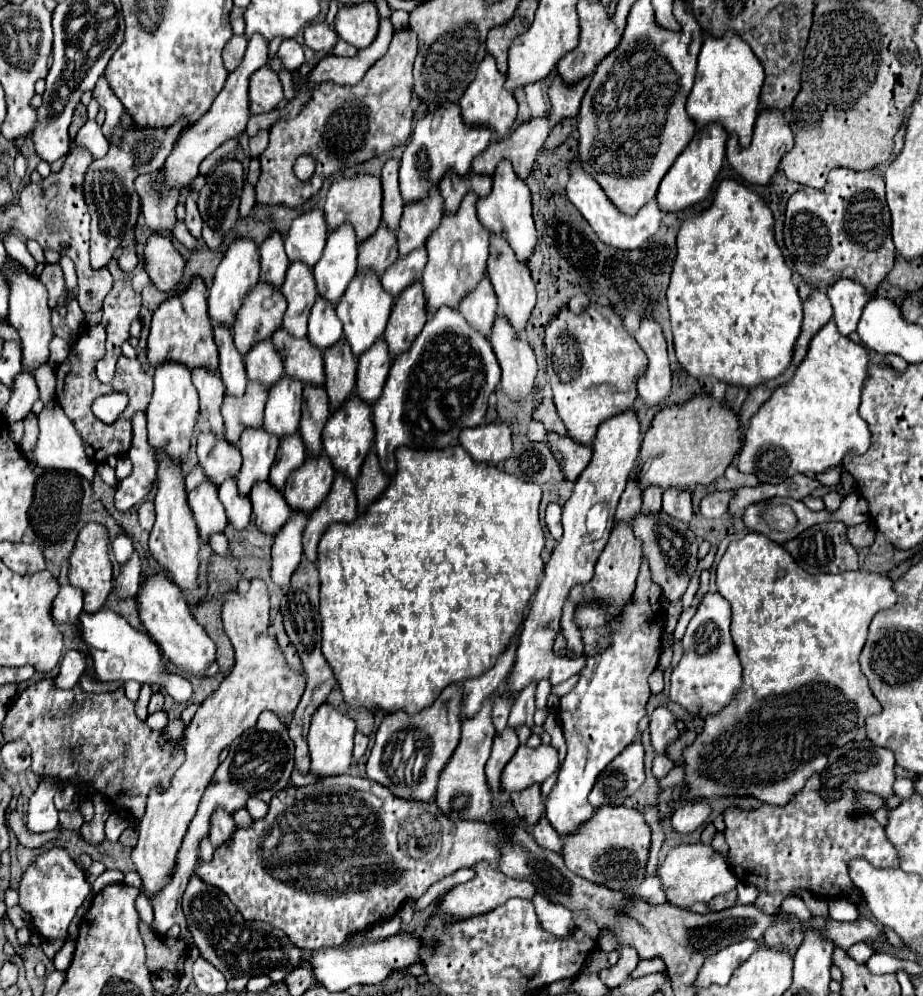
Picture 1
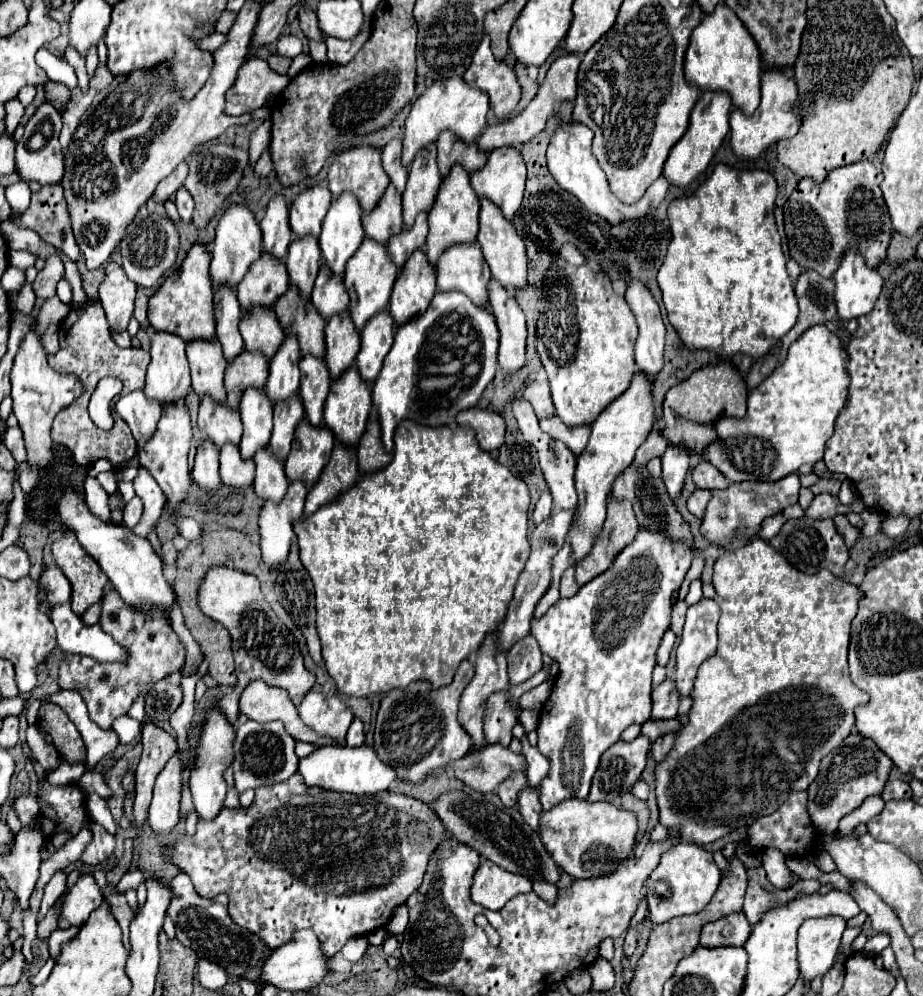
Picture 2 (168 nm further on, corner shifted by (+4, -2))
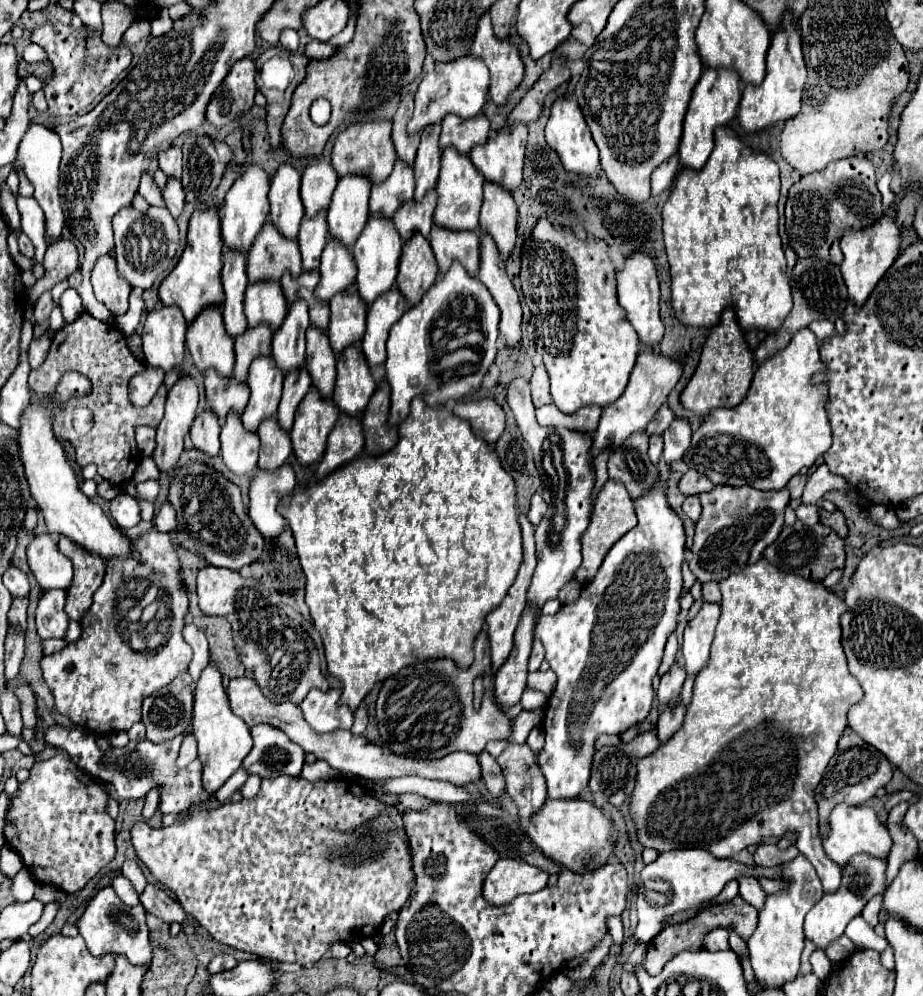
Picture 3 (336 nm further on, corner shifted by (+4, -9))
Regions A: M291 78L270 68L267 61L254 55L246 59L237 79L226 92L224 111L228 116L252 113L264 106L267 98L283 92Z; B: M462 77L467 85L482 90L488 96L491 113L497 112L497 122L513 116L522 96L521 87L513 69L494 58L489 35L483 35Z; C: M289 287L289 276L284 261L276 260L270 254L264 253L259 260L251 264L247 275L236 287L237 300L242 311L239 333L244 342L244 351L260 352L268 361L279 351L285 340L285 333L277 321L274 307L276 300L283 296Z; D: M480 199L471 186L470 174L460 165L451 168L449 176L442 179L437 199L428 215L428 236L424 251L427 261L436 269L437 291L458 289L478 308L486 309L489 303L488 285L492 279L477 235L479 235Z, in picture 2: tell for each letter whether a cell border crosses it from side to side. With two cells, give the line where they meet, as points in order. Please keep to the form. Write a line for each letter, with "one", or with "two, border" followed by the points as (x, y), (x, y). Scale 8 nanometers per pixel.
A: one
B: one
C: two, border (273, 308), (255, 306), (242, 315)
D: two, border (476, 243), (457, 243), (451, 245), (437, 259), (436, 268)

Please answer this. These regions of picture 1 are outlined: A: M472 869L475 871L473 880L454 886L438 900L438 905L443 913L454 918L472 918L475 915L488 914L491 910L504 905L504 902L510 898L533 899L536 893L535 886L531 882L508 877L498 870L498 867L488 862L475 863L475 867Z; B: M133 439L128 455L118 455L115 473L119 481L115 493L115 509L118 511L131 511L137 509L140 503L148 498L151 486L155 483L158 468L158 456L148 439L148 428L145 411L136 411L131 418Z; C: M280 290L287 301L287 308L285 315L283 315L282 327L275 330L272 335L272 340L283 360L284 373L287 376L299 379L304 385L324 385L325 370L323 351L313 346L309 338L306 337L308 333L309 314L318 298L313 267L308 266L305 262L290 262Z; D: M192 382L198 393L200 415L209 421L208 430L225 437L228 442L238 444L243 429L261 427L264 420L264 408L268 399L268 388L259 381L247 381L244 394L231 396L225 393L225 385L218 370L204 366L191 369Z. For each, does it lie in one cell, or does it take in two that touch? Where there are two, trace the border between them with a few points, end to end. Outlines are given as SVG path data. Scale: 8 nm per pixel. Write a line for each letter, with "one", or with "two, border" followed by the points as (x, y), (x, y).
A: one
B: two, border (128, 455), (131, 462), (131, 472), (120, 479)
C: two, border (282, 327), (295, 337), (305, 337)
D: two, border (226, 394), (222, 399), (220, 407), (224, 436)

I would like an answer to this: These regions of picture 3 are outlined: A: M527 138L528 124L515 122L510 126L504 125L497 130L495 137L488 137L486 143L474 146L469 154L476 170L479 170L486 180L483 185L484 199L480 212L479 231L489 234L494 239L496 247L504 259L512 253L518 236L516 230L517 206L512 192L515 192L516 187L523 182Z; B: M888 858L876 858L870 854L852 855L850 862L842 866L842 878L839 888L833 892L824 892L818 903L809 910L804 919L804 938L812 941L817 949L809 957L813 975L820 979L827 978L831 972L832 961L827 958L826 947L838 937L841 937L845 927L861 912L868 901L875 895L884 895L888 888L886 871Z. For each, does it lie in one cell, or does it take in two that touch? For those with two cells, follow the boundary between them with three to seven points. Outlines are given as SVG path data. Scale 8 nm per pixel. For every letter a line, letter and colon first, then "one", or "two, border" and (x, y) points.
A: two, border (486, 182), (497, 182), (511, 192)
B: one

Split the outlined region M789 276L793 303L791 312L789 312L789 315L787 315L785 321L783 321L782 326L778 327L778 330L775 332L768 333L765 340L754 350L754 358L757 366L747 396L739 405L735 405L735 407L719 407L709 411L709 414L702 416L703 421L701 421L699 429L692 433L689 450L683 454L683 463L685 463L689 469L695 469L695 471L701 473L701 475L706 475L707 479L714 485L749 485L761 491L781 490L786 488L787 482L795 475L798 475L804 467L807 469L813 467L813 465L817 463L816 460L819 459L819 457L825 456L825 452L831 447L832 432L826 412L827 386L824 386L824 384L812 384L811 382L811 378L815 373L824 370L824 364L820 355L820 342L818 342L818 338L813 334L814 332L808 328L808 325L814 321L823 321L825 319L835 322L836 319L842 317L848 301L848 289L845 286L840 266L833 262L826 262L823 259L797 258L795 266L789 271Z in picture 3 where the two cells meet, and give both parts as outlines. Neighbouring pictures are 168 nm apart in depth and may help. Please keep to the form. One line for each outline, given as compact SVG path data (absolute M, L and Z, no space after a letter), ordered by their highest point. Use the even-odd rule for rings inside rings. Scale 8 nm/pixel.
M797 258L795 266L789 271L790 285L792 289L792 309L787 315L782 326L773 333L768 333L765 340L754 350L754 358L757 365L766 362L771 355L787 347L795 333L814 321L828 320L835 322L843 316L848 301L848 289L845 286L840 266L833 262L826 262L818 258Z
M809 328L799 330L787 347L757 365L747 396L739 405L719 407L702 416L703 421L692 433L689 450L682 458L689 469L706 475L714 485L749 485L761 491L781 490L804 467L813 467L819 457L825 456L832 444L832 432L826 412L827 386L811 382L815 373L824 370L820 342L813 333Z

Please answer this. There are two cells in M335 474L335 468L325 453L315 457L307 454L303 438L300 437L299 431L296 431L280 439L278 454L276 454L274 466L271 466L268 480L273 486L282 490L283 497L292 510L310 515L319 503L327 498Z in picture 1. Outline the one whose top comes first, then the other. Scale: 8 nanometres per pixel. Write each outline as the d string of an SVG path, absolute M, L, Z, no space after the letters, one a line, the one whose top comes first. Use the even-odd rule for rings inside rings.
M299 431L294 434L288 434L280 439L278 454L276 454L274 466L271 466L268 480L273 486L282 490L287 483L287 478L295 467L301 466L307 456L303 438Z
M325 453L310 457L291 471L282 494L292 510L310 515L327 498L335 479L335 468Z

